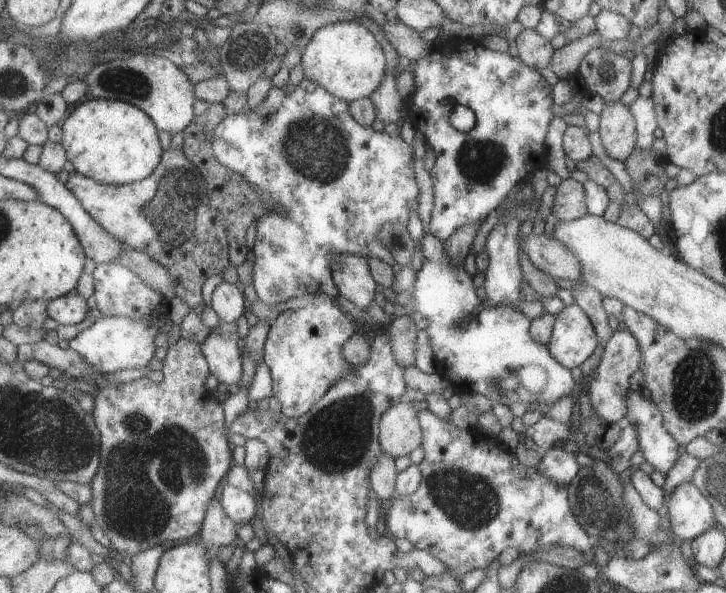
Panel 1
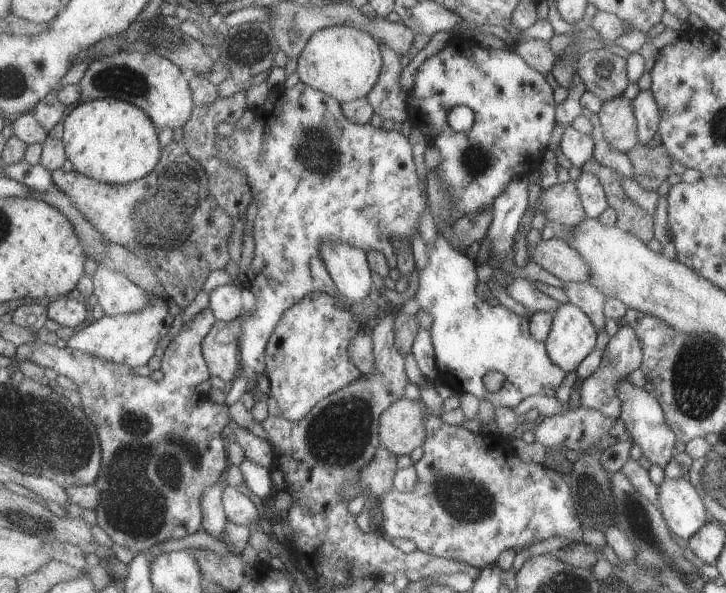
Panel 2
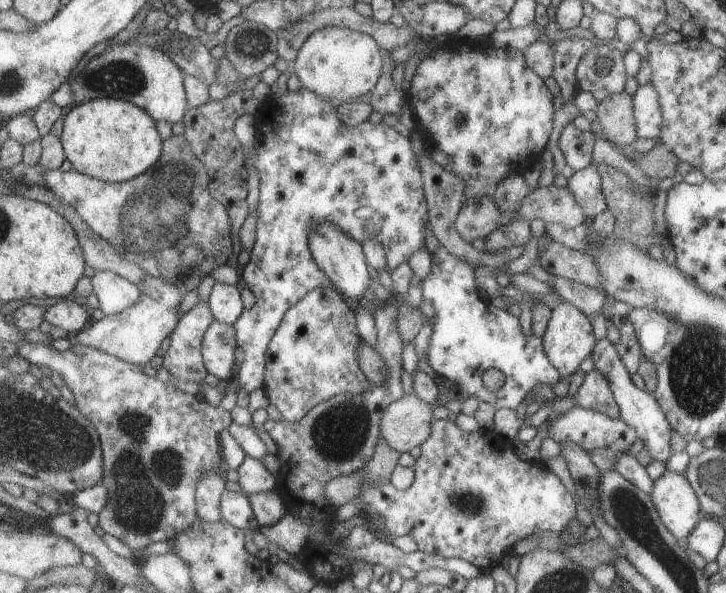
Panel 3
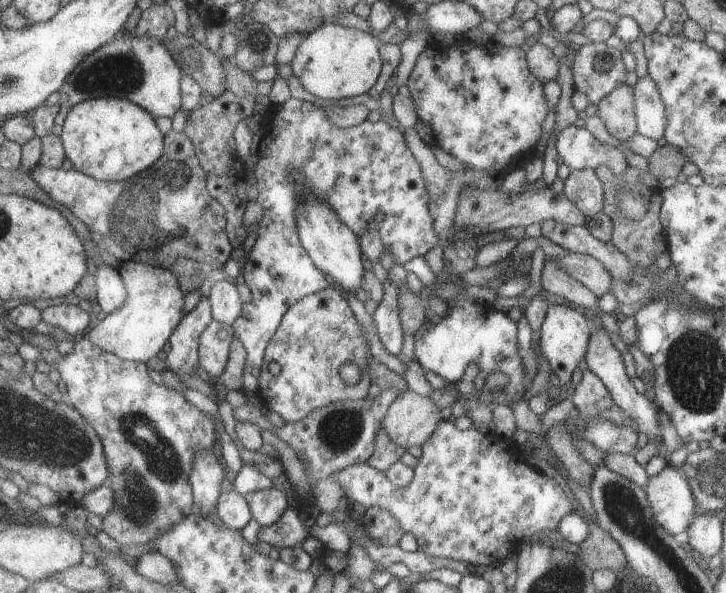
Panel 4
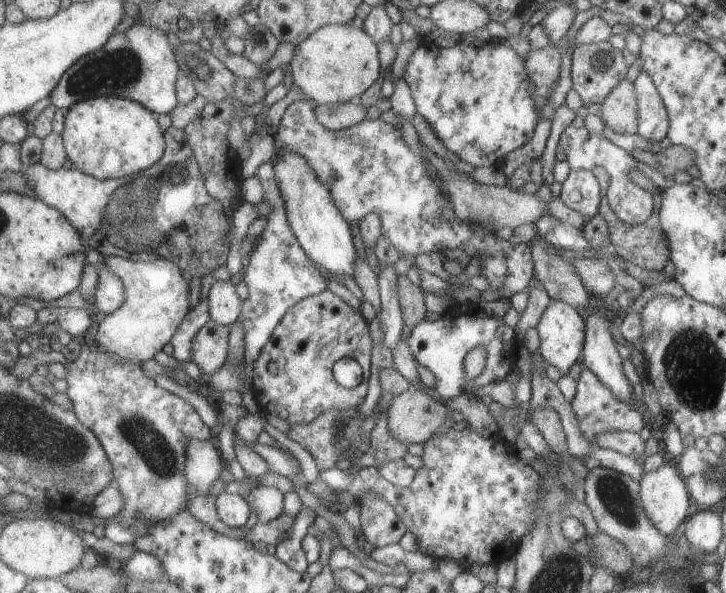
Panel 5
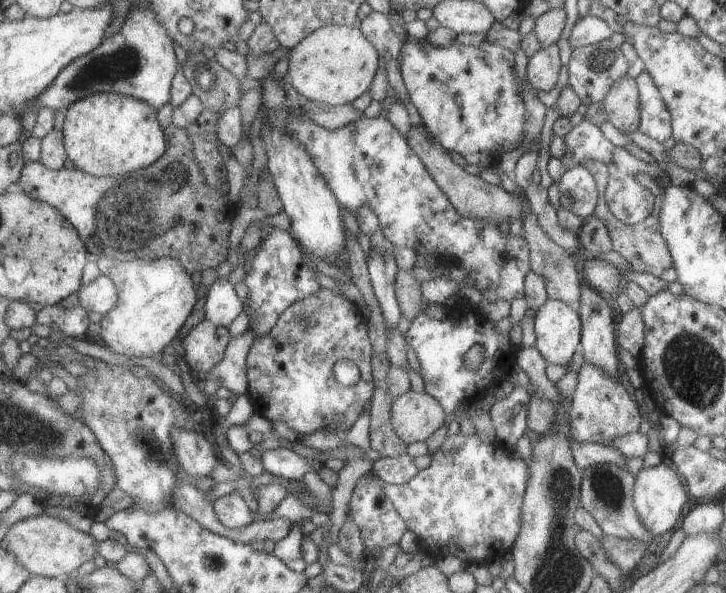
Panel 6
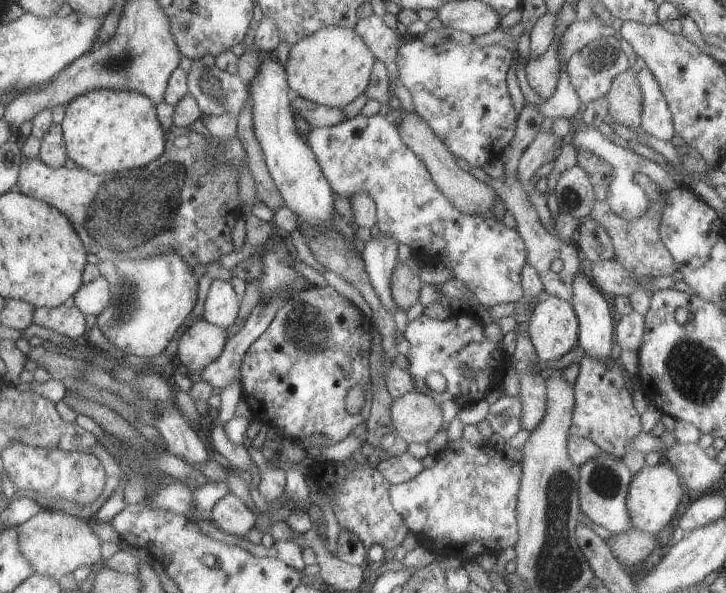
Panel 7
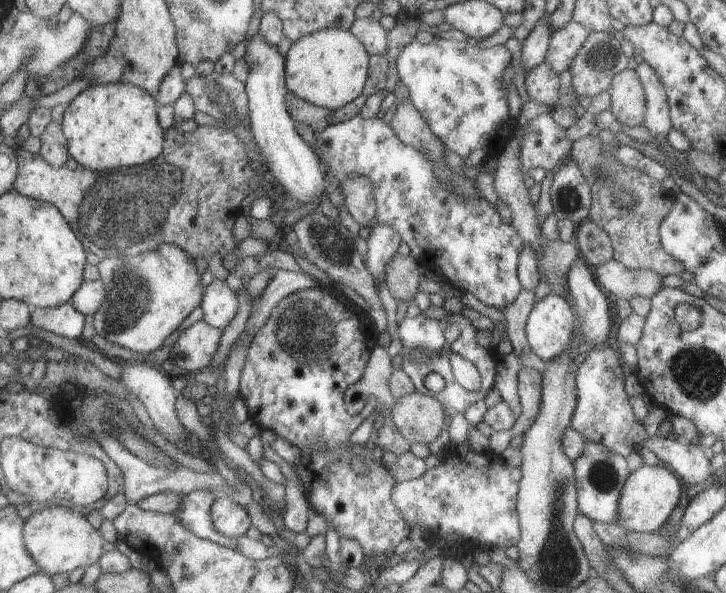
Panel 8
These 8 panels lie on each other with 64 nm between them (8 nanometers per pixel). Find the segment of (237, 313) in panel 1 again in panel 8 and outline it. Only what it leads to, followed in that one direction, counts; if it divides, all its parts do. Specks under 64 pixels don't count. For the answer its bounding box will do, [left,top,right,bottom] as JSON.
[203,277,239,330]

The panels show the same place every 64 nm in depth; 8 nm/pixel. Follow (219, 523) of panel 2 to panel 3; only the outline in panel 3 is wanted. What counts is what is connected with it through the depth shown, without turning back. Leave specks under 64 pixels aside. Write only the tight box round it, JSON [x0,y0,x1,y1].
[197,471,227,523]

